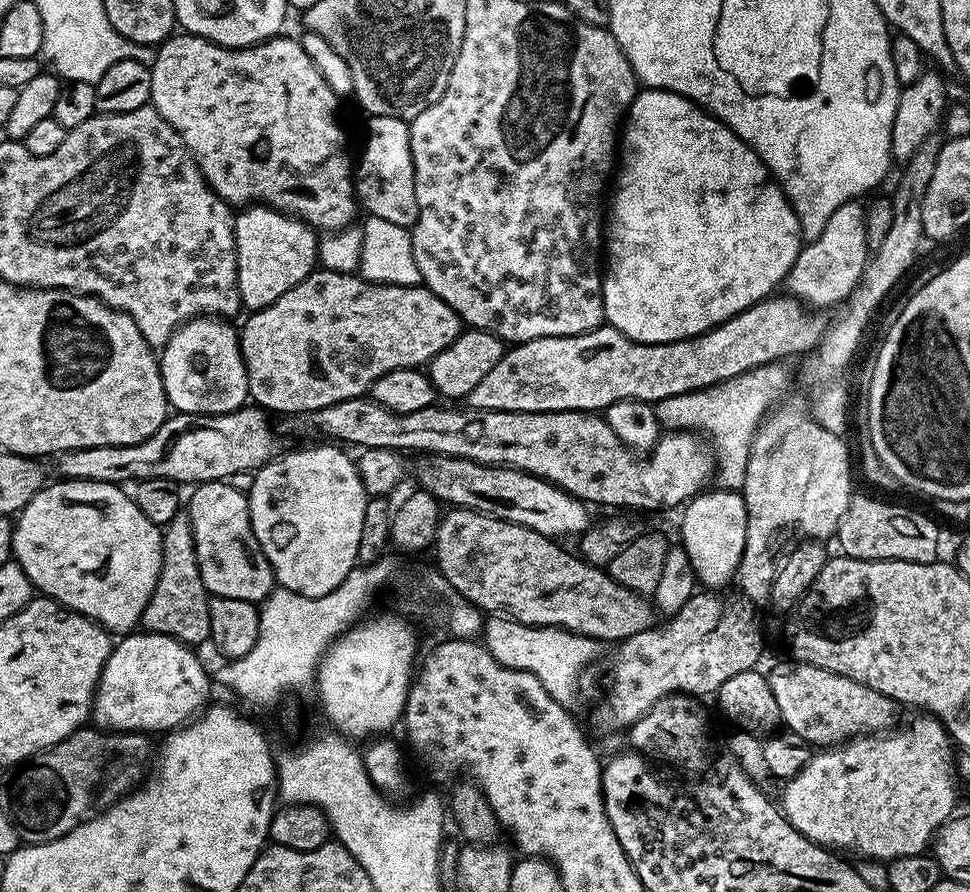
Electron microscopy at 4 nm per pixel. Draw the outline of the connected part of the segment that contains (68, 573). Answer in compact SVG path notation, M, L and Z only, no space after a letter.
M61 479L60 484L49 483L15 517L12 530L12 556L15 563L26 570L26 578L30 578L33 589L37 593L43 594L49 600L57 600L59 604L66 608L79 612L80 615L95 620L101 628L107 628L112 634L128 634L140 624L140 615L146 610L150 602L150 594L158 586L158 578L162 570L162 528L161 525L150 522L142 510L133 502L131 495L119 484L107 484L106 482L90 482L89 480L65 480Z

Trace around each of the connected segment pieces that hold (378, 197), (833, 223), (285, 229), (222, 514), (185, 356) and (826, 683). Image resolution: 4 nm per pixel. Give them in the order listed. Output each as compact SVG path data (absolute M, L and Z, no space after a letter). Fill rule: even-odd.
M368 116L368 137L364 140L364 161L358 164L358 200L369 209L371 215L386 218L386 222L394 222L394 226L411 229L418 218L418 194L416 193L416 167L410 148L409 121L389 116Z
M851 200L838 206L838 210L830 214L830 222L826 222L822 234L818 234L816 240L809 240L801 247L798 258L786 277L787 291L795 299L813 309L825 310L824 308L830 307L831 304L839 305L847 301L851 296L870 259L864 225L866 208L862 205L860 200Z
M254 204L237 211L236 273L240 302L245 309L255 310L278 302L286 290L294 290L317 267L318 236L303 220L277 212L267 204Z
M215 480L197 484L191 489L192 497L186 500L186 515L192 524L192 537L196 543L196 561L202 574L202 582L212 596L263 602L274 587L272 567L252 529L248 513L248 497L230 482Z
M197 316L196 319L181 324L175 334L164 343L158 356L160 373L166 398L176 412L189 412L195 416L217 416L238 410L249 403L248 379L240 353L240 338L237 329L228 324L231 323L224 318Z
M791 658L774 665L767 677L783 727L801 736L810 746L828 750L857 736L887 733L895 725L892 723L898 711L896 701L886 694L878 694L878 690L870 690L862 682L854 682L854 678Z

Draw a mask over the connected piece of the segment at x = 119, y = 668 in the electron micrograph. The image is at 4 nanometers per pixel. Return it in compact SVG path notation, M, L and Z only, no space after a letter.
M143 630L133 631L131 634L125 635L123 638L115 641L110 658L106 662L106 666L100 675L100 681L96 687L96 697L92 699L92 715L95 727L101 730L111 730L116 734L149 734L148 732L160 732L159 734L167 734L191 721L209 703L208 691L211 690L212 684L208 681L208 672L204 669L204 664L195 656L193 649L187 644L179 644L174 638L163 636L162 634L154 634Z

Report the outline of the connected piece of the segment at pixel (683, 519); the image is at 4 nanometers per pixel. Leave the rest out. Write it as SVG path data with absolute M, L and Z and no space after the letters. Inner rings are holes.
M713 487L699 492L683 505L680 516L680 540L684 552L690 558L690 566L697 581L705 589L720 590L736 579L736 571L742 562L742 550L746 550L746 502L739 491Z

